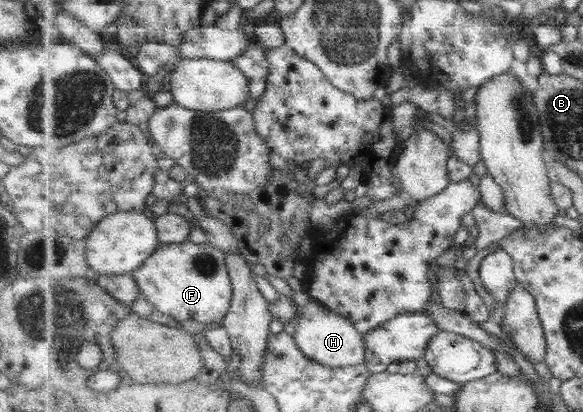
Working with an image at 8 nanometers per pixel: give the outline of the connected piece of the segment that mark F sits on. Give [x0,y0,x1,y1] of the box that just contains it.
[131,241,233,323]

